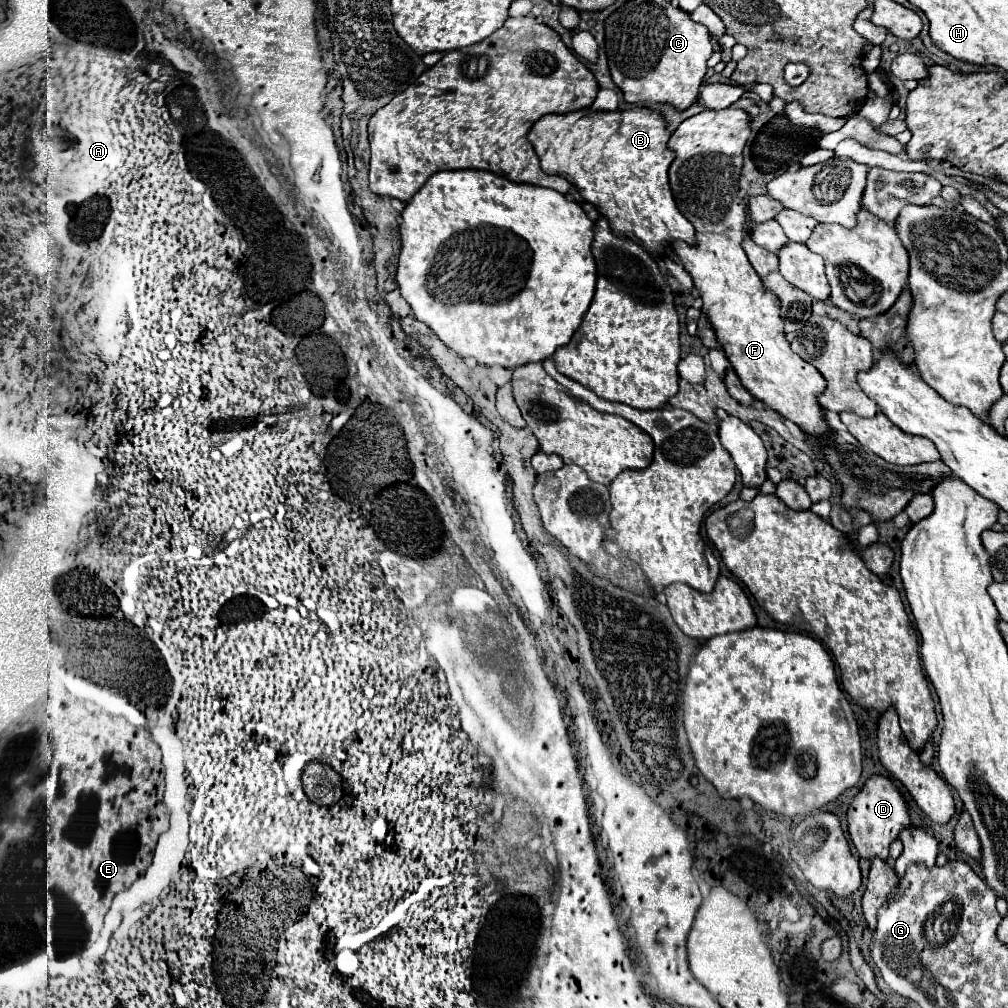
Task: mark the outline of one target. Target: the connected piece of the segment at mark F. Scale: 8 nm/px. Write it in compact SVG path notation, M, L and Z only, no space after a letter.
M726 107L720 111L702 111L678 125L668 141L668 149L676 153L676 159L670 165L670 187L676 199L680 213L696 227L698 243L694 247L674 241L674 251L682 261L684 269L690 273L694 287L700 291L704 301L702 311L710 319L718 343L722 345L732 369L736 371L740 383L748 389L748 393L762 401L768 409L776 411L784 419L796 423L804 433L812 437L824 437L830 431L830 425L824 417L824 411L818 403L818 395L826 389L826 381L816 367L800 359L790 349L790 343L784 339L784 321L780 317L780 301L772 291L764 291L762 279L756 275L748 257L742 249L742 239L746 235L746 201L738 197L738 179L742 167L742 149L750 135L750 117L746 111L736 107Z

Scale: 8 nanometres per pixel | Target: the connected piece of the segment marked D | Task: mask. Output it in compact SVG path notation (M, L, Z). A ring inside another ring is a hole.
M872 775L864 783L860 793L852 799L852 803L848 807L846 821L848 821L850 839L852 839L858 855L864 859L874 859L874 857L888 859L890 843L898 839L898 833L902 829L910 827L910 817L906 811L904 797L898 793L898 789L892 785L892 781L882 775Z

